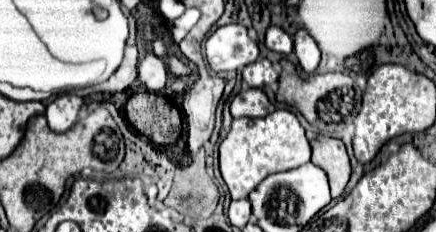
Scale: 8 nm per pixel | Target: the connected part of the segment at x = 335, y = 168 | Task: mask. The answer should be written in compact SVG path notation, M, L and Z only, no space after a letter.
M312 135L310 145L312 145L312 163L324 169L324 173L328 175L332 199L340 197L350 179L350 159L344 143L340 139Z

